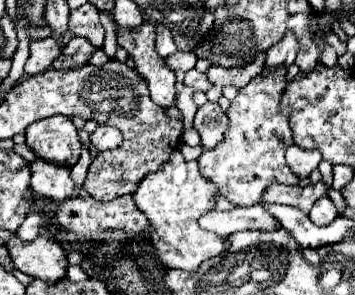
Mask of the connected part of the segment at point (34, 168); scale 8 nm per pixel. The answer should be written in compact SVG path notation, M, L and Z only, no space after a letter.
M36 158L34 162L28 162L30 166L30 186L36 194L62 202L66 196L74 196L76 184L70 178L70 170L50 164L42 158Z

